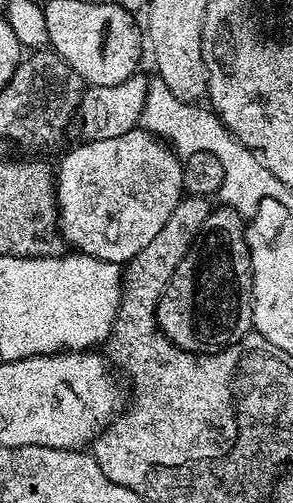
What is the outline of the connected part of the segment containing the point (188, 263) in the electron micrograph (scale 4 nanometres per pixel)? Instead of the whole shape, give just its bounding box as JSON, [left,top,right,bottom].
[158,208,254,354]

